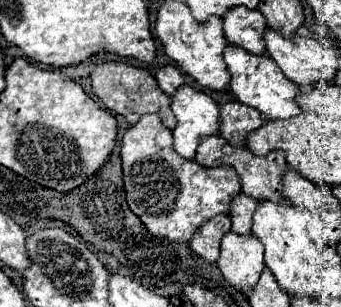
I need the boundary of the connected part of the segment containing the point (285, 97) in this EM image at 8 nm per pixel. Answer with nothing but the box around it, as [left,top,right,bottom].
[225,45,301,119]

